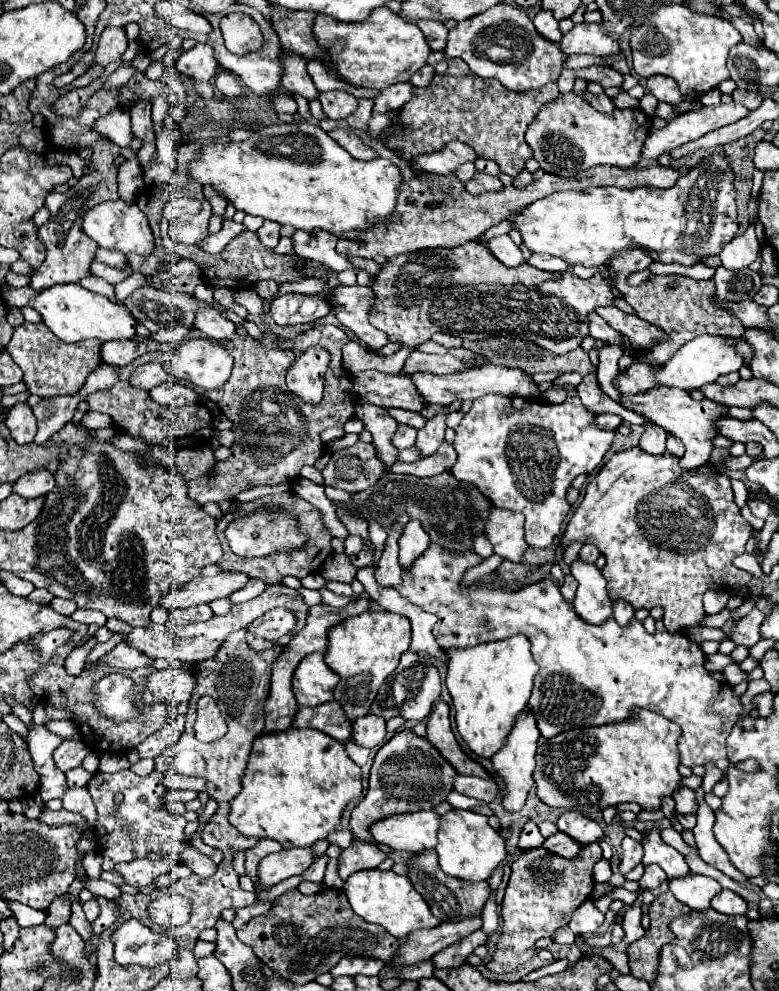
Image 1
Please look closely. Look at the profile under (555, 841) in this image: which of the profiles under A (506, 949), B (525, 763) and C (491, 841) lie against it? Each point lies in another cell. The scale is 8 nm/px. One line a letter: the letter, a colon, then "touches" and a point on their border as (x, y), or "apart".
A: touches (560, 855)
B: apart
C: apart

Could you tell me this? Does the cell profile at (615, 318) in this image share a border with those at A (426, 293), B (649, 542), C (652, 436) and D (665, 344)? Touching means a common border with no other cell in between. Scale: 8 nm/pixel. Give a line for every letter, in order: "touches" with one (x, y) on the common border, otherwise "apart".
A: touches (603, 305)
B: apart
C: apart
D: touches (654, 326)

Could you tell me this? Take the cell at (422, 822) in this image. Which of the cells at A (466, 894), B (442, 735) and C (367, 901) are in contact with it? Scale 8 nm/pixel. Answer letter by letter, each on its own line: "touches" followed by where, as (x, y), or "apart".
A: touches (422, 849)
B: apart
C: apart

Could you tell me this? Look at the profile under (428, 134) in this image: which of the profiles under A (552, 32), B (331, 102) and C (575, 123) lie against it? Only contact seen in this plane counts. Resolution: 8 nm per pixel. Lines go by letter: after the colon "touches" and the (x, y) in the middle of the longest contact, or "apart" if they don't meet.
A: apart
B: apart
C: touches (532, 121)

